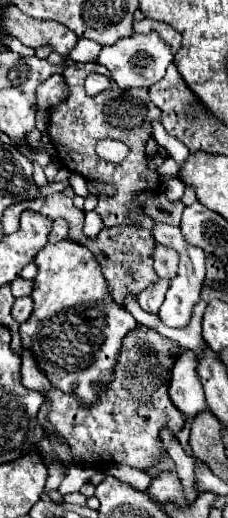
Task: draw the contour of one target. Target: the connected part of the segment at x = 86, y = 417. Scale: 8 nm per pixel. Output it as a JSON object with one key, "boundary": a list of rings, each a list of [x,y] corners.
{"boundary":[[[140,326],[138,332],[134,330],[124,338],[114,378],[98,404],[80,406],[72,394],[64,394],[58,388],[48,390],[48,398],[52,402],[48,418],[56,426],[56,432],[70,444],[76,464],[94,464],[104,460],[128,464],[139,470],[148,470],[159,464],[160,451],[164,449],[159,440],[160,428],[168,426],[176,434],[184,424],[184,416],[168,398],[170,366],[176,352],[180,352],[176,342]]]}

